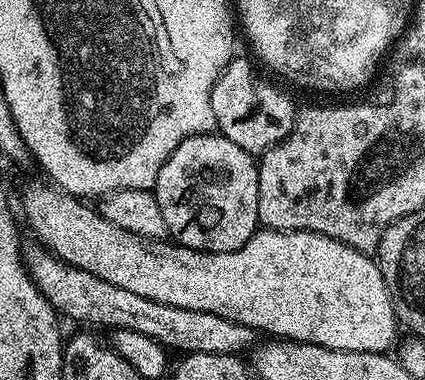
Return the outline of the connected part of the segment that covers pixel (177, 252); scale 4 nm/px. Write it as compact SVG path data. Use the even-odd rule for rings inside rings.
M51 183L28 185L24 189L24 217L36 232L35 240L59 261L90 271L90 275L98 275L98 279L106 279L114 287L129 289L134 295L142 295L142 299L154 299L154 303L166 303L170 307L210 311L210 315L222 315L261 334L268 333L264 335L272 339L301 341L338 351L354 351L359 347L363 353L382 353L389 348L390 302L379 264L369 254L360 253L338 239L305 229L261 228L240 249L229 253L201 253L168 239L122 231L122 227L114 227L110 219L88 205L91 204ZM356 321L360 321L360 341L356 341Z

